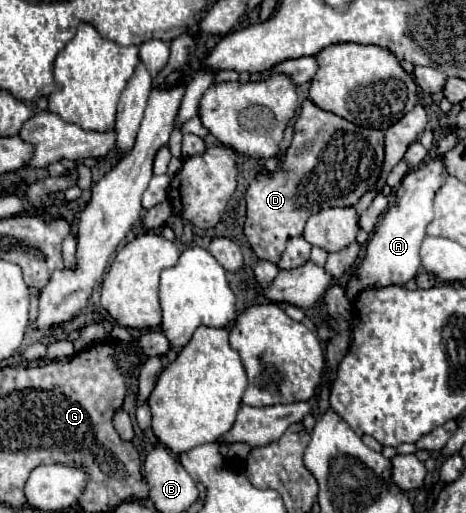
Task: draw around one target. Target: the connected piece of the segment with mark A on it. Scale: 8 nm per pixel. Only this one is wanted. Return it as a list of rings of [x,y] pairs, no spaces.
[[[434,158],[428,164],[422,164],[404,176],[400,188],[390,196],[388,212],[376,226],[374,236],[366,242],[366,258],[348,280],[348,300],[352,300],[360,290],[364,290],[364,286],[402,286],[416,276],[420,268],[420,244],[426,238],[426,226],[434,218],[434,194],[444,184],[444,176],[446,166],[442,158]]]

